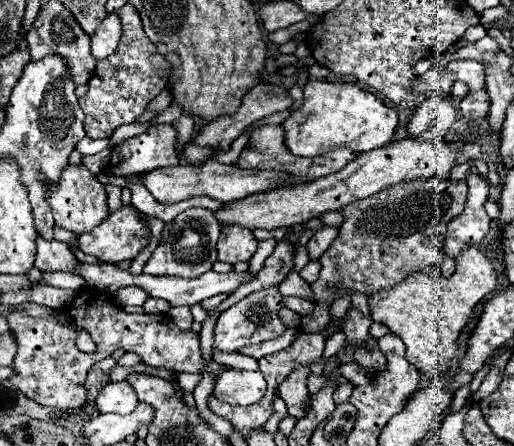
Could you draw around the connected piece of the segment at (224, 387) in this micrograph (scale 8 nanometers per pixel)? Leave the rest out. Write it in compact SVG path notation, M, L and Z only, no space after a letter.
M232 367L219 374L214 385L214 396L232 406L250 406L258 402L264 392L266 382L260 372L246 372Z

